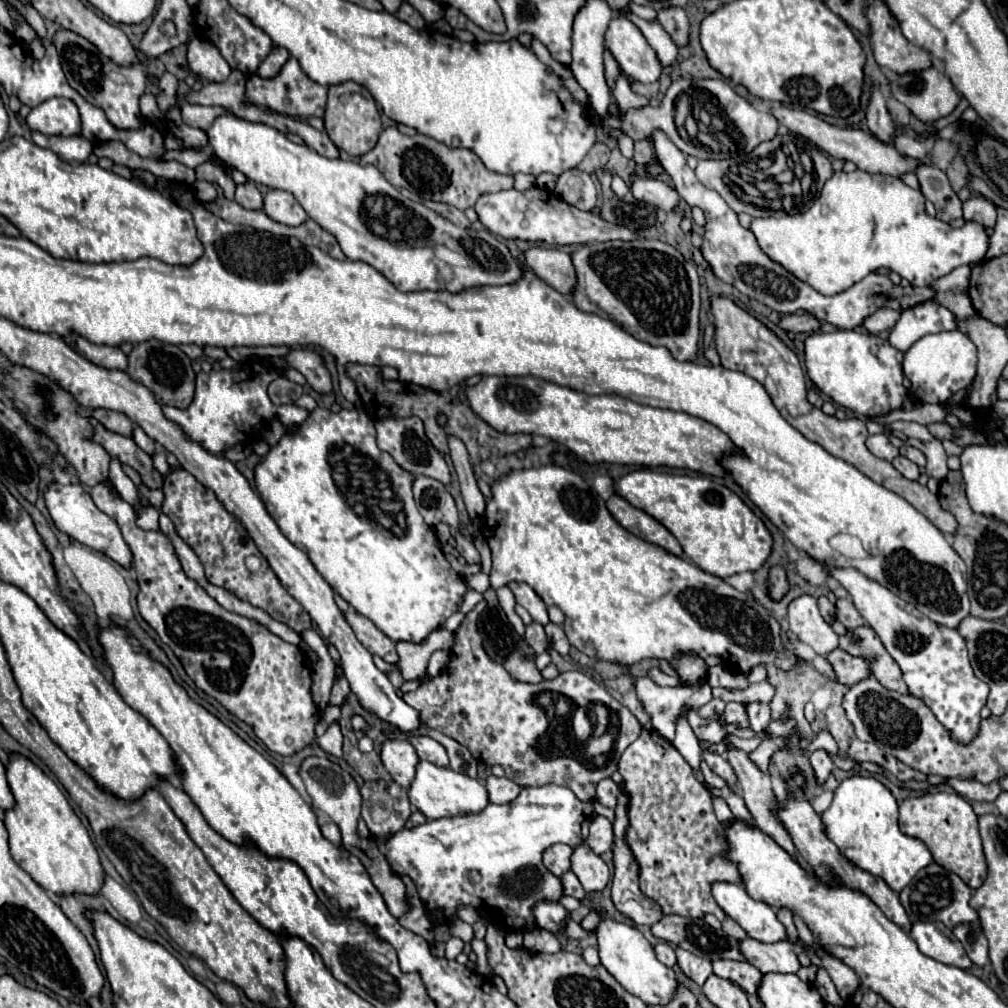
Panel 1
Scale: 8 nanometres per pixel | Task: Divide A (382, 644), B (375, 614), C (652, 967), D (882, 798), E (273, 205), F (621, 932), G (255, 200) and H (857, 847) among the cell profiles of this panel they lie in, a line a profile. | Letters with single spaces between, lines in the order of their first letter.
A
B
C F
D H
E
G

